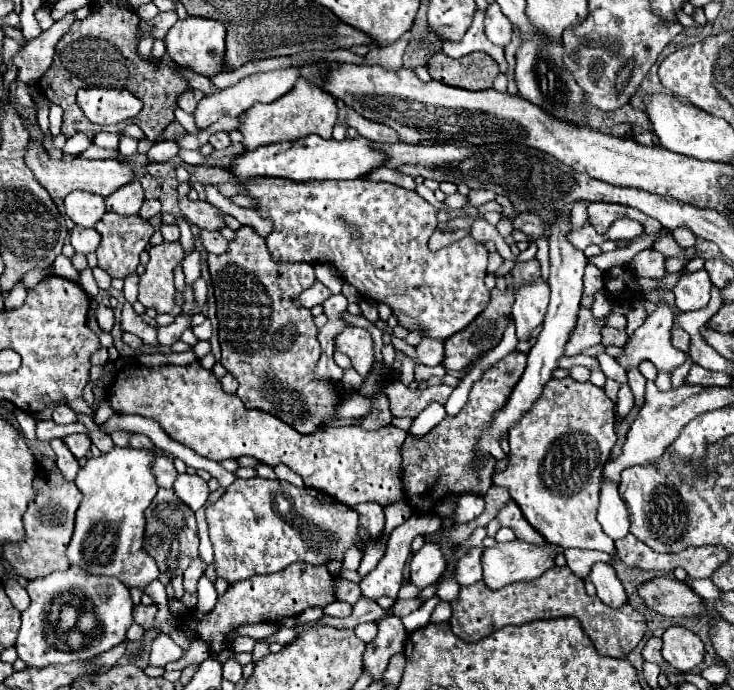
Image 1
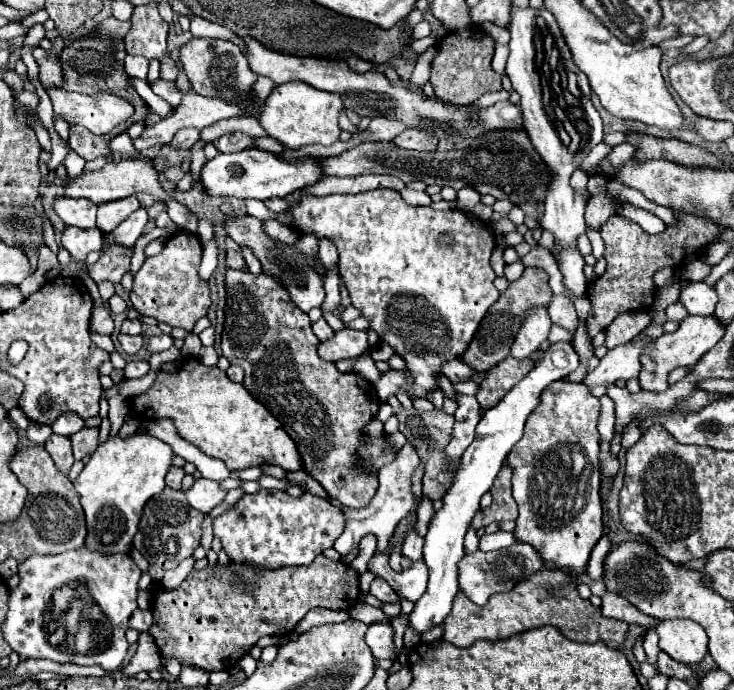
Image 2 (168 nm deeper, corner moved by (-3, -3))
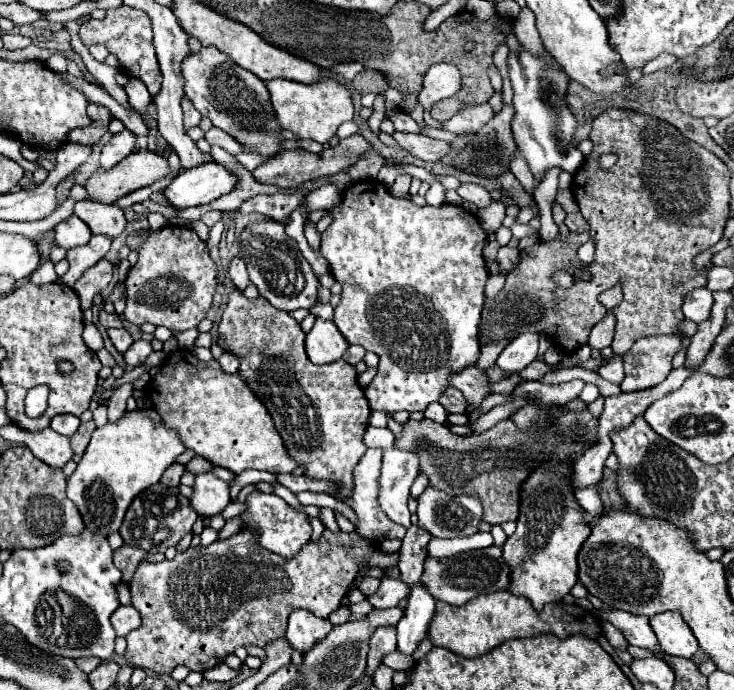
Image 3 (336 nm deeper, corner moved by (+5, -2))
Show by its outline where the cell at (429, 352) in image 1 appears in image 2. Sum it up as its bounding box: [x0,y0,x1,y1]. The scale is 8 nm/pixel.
[442,359,474,383]

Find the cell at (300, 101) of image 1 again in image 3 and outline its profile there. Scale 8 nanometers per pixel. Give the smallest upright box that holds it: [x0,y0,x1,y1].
[266,78,354,144]

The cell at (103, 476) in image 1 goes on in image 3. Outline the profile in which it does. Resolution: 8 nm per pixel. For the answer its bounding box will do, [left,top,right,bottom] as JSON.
[68,412,186,536]

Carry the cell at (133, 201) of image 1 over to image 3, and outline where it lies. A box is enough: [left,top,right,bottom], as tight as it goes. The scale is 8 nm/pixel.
[74,200,126,238]

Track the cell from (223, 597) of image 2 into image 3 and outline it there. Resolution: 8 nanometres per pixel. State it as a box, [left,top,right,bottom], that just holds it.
[124,530,398,674]

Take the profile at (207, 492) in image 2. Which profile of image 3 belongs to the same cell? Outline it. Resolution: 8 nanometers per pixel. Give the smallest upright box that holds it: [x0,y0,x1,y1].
[190,472,230,516]

